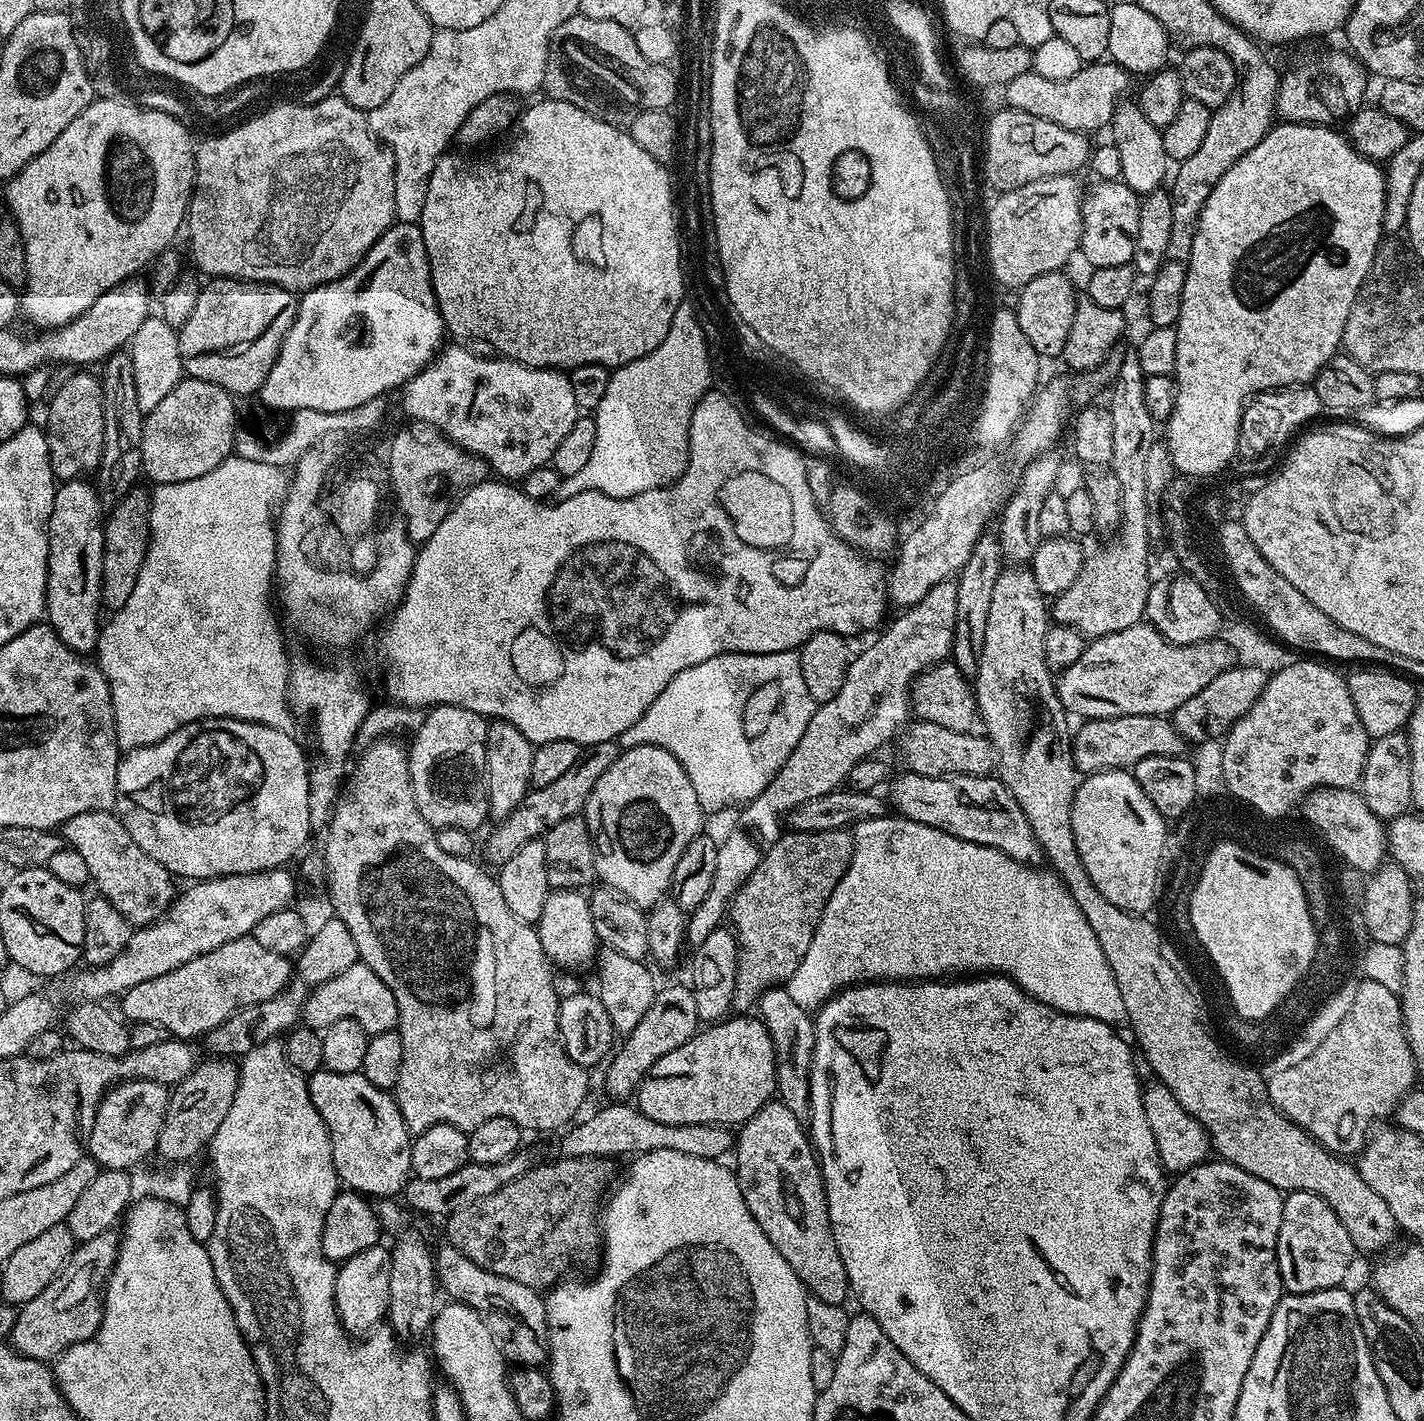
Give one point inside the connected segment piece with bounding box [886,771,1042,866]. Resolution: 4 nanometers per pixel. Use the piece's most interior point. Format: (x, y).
(980, 809)

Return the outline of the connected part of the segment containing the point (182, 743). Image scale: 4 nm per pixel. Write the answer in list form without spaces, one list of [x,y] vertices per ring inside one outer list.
[[[210,718],[190,722],[174,734],[162,738],[162,742],[154,742],[150,746],[142,746],[125,751],[120,757],[118,766],[118,778],[116,779],[116,806],[115,813],[120,817],[121,822],[130,830],[130,838],[154,858],[166,870],[171,872],[173,877],[189,876],[187,879],[192,882],[201,880],[213,880],[216,876],[241,876],[242,874],[254,874],[255,872],[270,872],[274,868],[283,868],[289,862],[291,856],[299,857],[305,851],[304,843],[308,835],[314,832],[310,822],[310,782],[308,774],[310,771],[310,760],[304,757],[300,744],[295,740],[292,732],[274,730],[265,724],[255,724],[245,720],[234,718]]]

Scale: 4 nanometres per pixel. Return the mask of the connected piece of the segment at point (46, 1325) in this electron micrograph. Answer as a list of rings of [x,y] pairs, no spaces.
[[[109,1230],[96,1238],[81,1243],[68,1257],[61,1272],[30,1302],[16,1313],[16,1321],[10,1337],[11,1347],[26,1358],[55,1362],[70,1346],[89,1340],[98,1330],[104,1317],[102,1289],[107,1285],[108,1275],[116,1264],[120,1252],[120,1236]]]

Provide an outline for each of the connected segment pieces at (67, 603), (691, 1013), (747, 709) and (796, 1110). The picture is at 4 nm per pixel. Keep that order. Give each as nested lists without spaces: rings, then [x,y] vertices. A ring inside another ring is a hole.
[[[84,478],[66,480],[57,487],[47,526],[46,620],[70,650],[81,654],[97,651],[102,627],[100,587],[106,512],[95,483],[88,482]]]
[[[672,984],[669,988],[661,987],[650,1010],[642,1014],[642,1022],[638,1022],[638,1026],[634,1026],[634,1030],[627,1033],[625,1040],[628,1041],[624,1045],[621,1043],[615,1049],[614,1055],[603,1069],[605,1070],[604,1088],[612,1095],[611,1099],[616,1102],[627,1101],[639,1088],[650,1066],[654,1066],[658,1058],[670,1054],[670,1050],[678,1050],[678,1046],[682,1046],[690,1037],[695,1036],[700,1023],[701,1018],[691,987],[684,985],[683,988],[680,984]]]
[[[795,651],[762,654],[761,652],[727,652],[718,658],[698,662],[690,670],[682,670],[654,698],[650,710],[630,726],[618,738],[621,749],[649,744],[670,750],[674,758],[686,770],[694,790],[698,794],[705,813],[720,812],[731,804],[743,806],[752,800],[778,774],[778,770],[790,758],[798,738],[806,734],[806,726],[818,705],[810,698],[806,682],[802,679],[802,666]]]
[[[781,986],[771,988],[760,995],[758,1001],[758,1019],[766,1026],[766,1030],[770,1034],[770,1042],[774,1042],[774,1054],[776,1055],[776,1096],[781,1104],[786,1106],[786,1110],[794,1113],[794,1118],[798,1118],[801,1122],[807,1121],[812,1114],[812,1089],[814,1081],[812,1079],[812,1055],[814,1054],[814,1030],[816,1029],[813,1017],[810,1015],[809,1009],[798,1006],[798,1002],[794,1002],[794,998],[790,998],[787,987]]]

